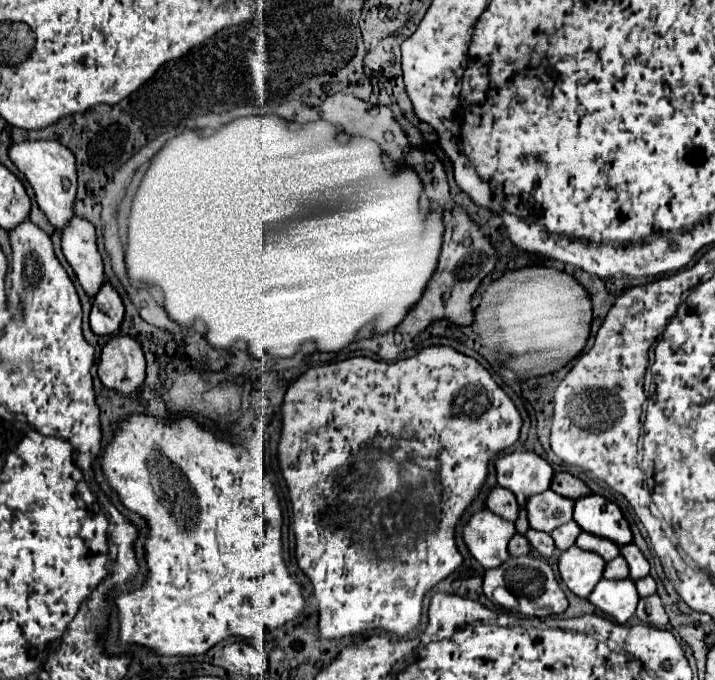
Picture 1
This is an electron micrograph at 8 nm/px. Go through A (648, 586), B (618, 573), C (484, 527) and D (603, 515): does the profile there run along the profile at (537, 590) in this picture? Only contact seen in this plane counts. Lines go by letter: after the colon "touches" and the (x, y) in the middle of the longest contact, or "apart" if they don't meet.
A: apart
B: apart
C: touches (498, 567)
D: apart

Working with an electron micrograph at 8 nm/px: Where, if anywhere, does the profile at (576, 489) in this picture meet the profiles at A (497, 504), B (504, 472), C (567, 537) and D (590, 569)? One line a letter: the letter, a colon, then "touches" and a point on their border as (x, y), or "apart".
A: apart
B: touches (552, 479)
C: apart
D: apart

